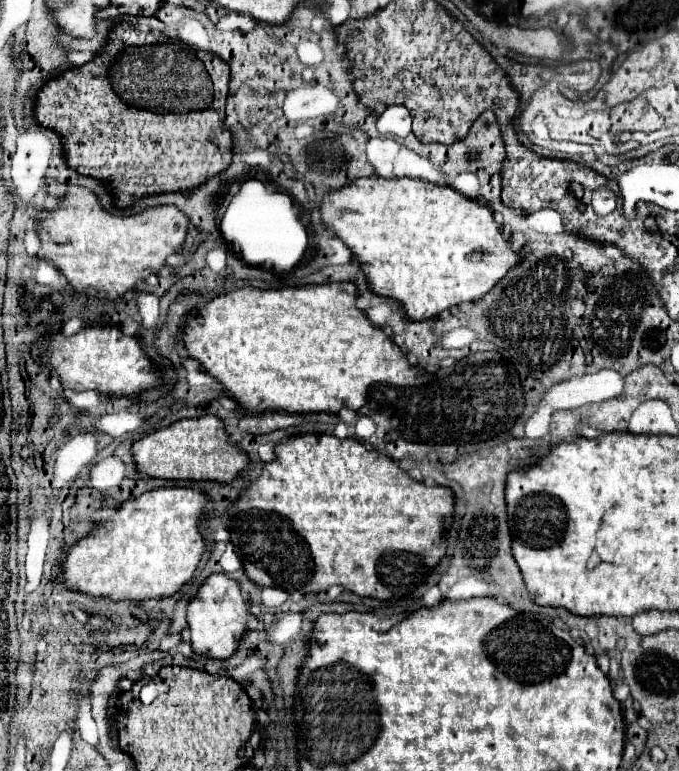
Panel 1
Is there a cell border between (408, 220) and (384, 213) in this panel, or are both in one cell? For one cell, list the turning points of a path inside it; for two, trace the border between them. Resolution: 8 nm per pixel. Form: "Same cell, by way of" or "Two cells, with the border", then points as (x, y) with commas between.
Same cell, by way of (398, 215)

